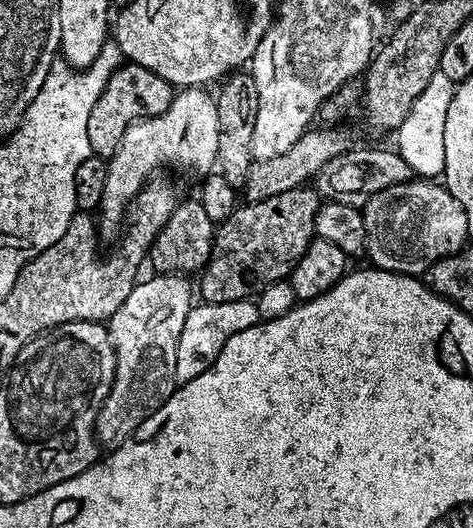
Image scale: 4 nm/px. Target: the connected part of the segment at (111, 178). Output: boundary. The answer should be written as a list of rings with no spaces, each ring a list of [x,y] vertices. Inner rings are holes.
[[[201,86],[180,89],[174,95],[171,106],[163,110],[163,114],[134,120],[129,127],[123,142],[119,142],[119,150],[115,150],[115,154],[108,157],[107,186],[103,186],[99,209],[99,224],[104,235],[105,232],[109,236],[118,235],[127,216],[128,204],[138,190],[148,184],[150,176],[164,169],[161,168],[164,164],[170,164],[173,168],[190,168],[193,172],[201,172],[200,174],[208,173],[216,165],[219,114],[216,99],[205,92],[208,91]]]

